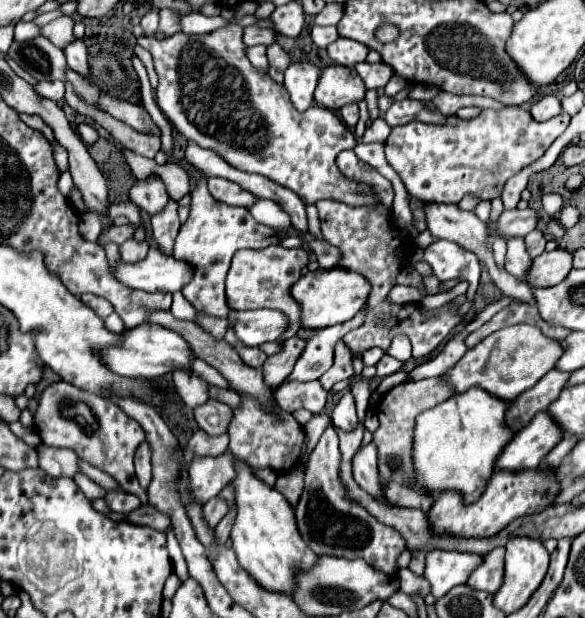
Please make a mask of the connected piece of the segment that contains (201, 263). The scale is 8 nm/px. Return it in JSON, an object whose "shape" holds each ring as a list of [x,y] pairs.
{"shape":[[[202,178],[192,192],[192,210],[188,220],[182,224],[180,234],[174,244],[174,258],[190,264],[194,268],[192,280],[182,288],[184,298],[202,314],[226,318],[230,308],[224,298],[224,278],[230,268],[232,256],[242,248],[266,248],[270,242],[282,242],[288,232],[282,228],[270,228],[252,218],[246,208],[226,206],[224,202],[214,200],[206,190],[206,180]]]}

